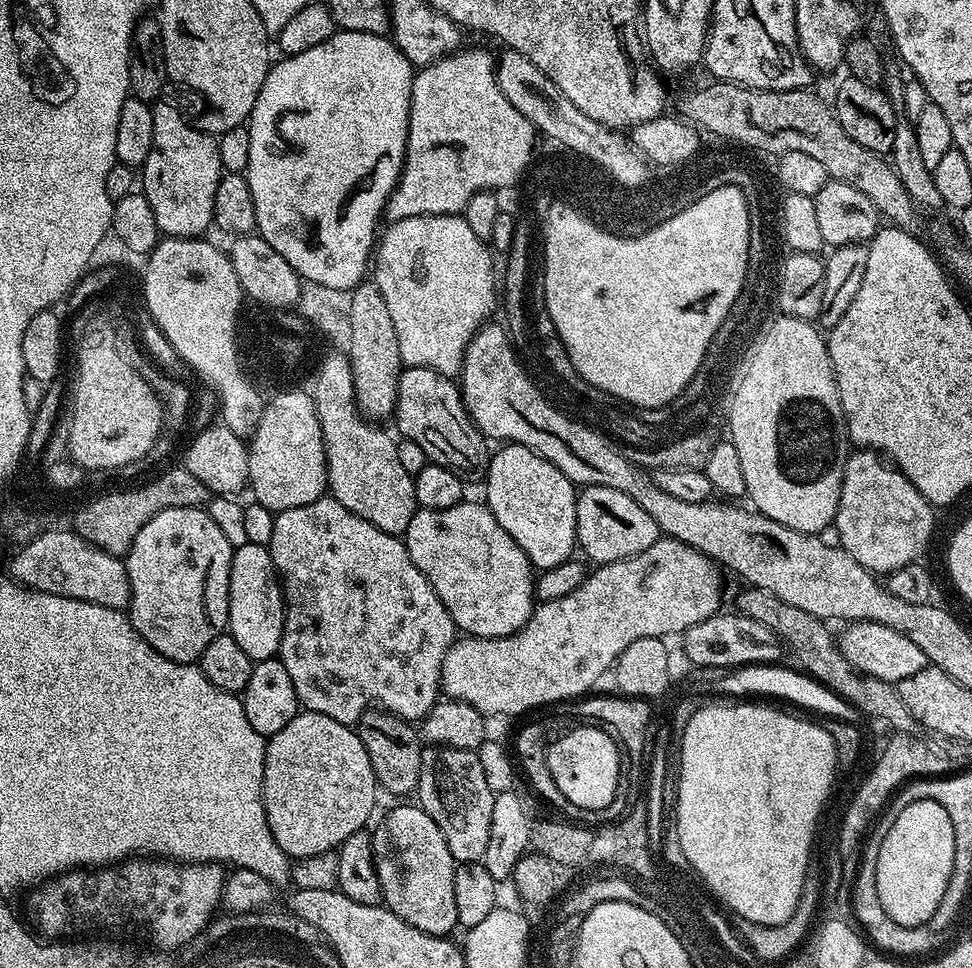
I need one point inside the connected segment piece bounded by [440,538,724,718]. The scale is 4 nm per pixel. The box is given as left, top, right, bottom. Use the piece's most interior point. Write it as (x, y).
(565, 648)

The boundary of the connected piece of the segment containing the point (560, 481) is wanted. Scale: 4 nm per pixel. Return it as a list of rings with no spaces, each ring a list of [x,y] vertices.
[[[505,443],[501,452],[493,451],[488,461],[488,500],[486,506],[498,518],[498,526],[522,546],[522,550],[527,554],[528,561],[533,569],[543,570],[553,568],[562,562],[573,559],[577,551],[576,543],[576,498],[578,495],[577,485],[572,483],[558,466],[551,464],[546,458],[542,458],[534,450],[530,450],[521,444]]]

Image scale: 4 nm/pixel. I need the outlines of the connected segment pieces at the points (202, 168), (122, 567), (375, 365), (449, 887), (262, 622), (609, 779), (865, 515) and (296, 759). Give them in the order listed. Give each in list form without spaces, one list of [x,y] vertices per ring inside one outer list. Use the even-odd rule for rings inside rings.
[[[156,102],[152,104],[154,114],[154,146],[142,166],[142,191],[150,210],[154,210],[154,222],[158,222],[161,233],[168,238],[200,238],[214,221],[214,194],[222,175],[218,158],[217,137],[201,130],[195,123],[187,124],[184,116],[172,104]]]
[[[46,531],[17,551],[20,553],[13,558],[10,569],[12,579],[39,592],[90,602],[109,610],[127,609],[132,602],[127,563],[88,543],[75,531],[58,531]]]
[[[361,282],[351,289],[350,298],[350,325],[351,343],[346,351],[349,360],[352,361],[352,373],[354,374],[354,394],[356,404],[360,408],[360,415],[372,422],[384,422],[393,415],[396,410],[396,387],[400,381],[402,365],[398,354],[398,334],[394,334],[394,321],[390,319],[390,310],[386,301],[374,282]]]
[[[400,804],[384,816],[384,821],[372,832],[374,866],[378,870],[378,882],[382,886],[383,903],[400,919],[428,935],[447,937],[457,931],[458,906],[454,906],[454,874],[457,862],[442,838],[442,830],[426,814],[424,809],[412,804]]]
[[[250,544],[235,549],[230,562],[230,602],[227,631],[253,660],[270,660],[279,653],[286,601],[267,547]]]
[[[577,726],[564,737],[553,739],[548,745],[548,762],[554,782],[566,798],[578,808],[586,808],[593,814],[606,810],[621,787],[620,752],[616,743],[595,726]]]
[[[856,450],[849,455],[844,467],[834,529],[839,547],[845,548],[854,562],[877,574],[891,574],[902,570],[902,566],[917,563],[932,540],[932,527],[936,524],[936,516],[932,512],[935,512],[933,505],[927,498],[900,473],[899,468],[886,462],[881,453]]]
[[[297,711],[296,717],[278,734],[267,737],[264,746],[264,809],[274,842],[290,858],[313,856],[339,849],[350,834],[365,831],[368,819],[376,808],[378,785],[370,756],[355,727],[334,722],[326,714]]]

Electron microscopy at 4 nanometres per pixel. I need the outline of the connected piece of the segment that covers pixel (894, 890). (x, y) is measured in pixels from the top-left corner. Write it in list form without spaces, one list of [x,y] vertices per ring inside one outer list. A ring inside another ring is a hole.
[[[913,802],[886,830],[876,859],[876,885],[882,910],[902,926],[925,924],[936,913],[954,870],[954,822],[938,802]]]

